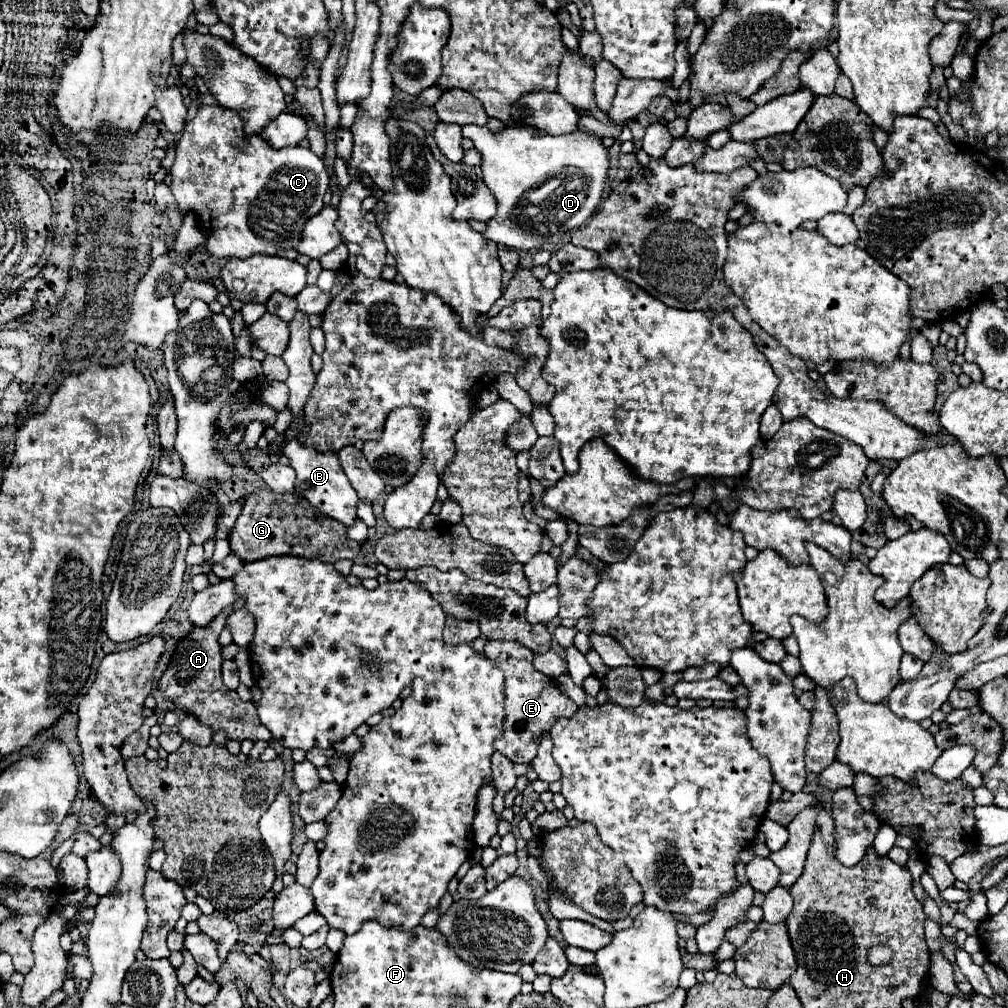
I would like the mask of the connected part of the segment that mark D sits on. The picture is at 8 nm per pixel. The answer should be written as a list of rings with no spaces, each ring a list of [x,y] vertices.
[[[467,124],[463,126],[463,136],[471,138],[475,150],[481,154],[483,182],[489,186],[489,192],[497,202],[497,214],[487,222],[483,232],[487,240],[513,250],[533,250],[543,244],[559,242],[563,236],[561,230],[567,232],[571,228],[581,228],[597,210],[607,180],[609,152],[603,146],[603,138],[583,126],[575,126],[573,132],[561,136],[535,136],[533,128],[505,126],[499,132],[491,132],[487,126]]]

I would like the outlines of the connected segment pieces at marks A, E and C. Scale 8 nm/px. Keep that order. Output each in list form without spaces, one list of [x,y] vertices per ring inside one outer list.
[[[233,606],[225,608],[207,628],[193,628],[191,634],[179,642],[169,668],[165,670],[165,674],[159,680],[159,688],[179,708],[193,714],[203,724],[211,726],[213,732],[223,730],[223,732],[227,732],[227,738],[237,740],[237,742],[241,742],[245,738],[271,740],[271,732],[257,718],[257,708],[253,702],[243,702],[237,696],[237,692],[233,692],[233,690],[229,690],[229,692],[211,690],[211,686],[223,686],[223,680],[221,680],[223,658],[221,658],[221,646],[217,642],[217,638],[219,638],[221,630],[225,628],[225,622],[231,612],[233,612]]]
[[[489,640],[485,646],[485,656],[489,656],[505,674],[505,730],[503,738],[495,742],[495,750],[515,764],[529,764],[537,754],[537,740],[541,734],[551,730],[555,718],[571,716],[579,706],[569,696],[561,694],[561,690],[557,690],[553,678],[547,678],[533,668],[533,652],[529,652],[525,646],[517,642]]]
[[[199,106],[197,116],[187,122],[175,164],[171,168],[171,192],[179,204],[181,214],[193,210],[205,230],[205,246],[217,258],[249,258],[253,254],[277,254],[299,244],[301,226],[323,208],[323,196],[329,190],[329,178],[323,160],[309,148],[293,146],[273,150],[259,136],[243,136],[243,120],[233,110],[221,106]]]

